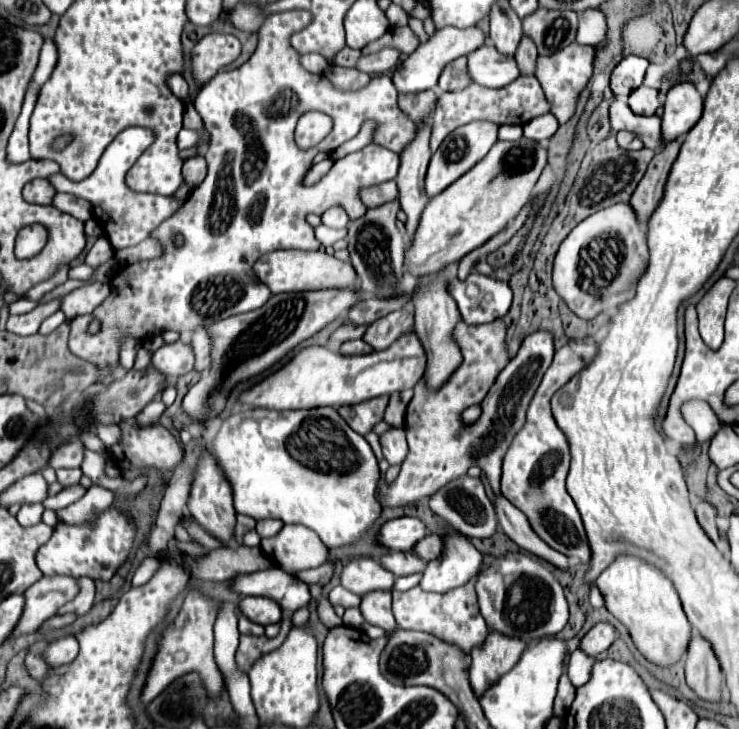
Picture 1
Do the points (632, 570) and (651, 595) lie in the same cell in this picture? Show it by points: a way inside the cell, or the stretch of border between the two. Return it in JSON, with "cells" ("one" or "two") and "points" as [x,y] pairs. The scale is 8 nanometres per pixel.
{"cells":"one","points":[[635,589]]}

